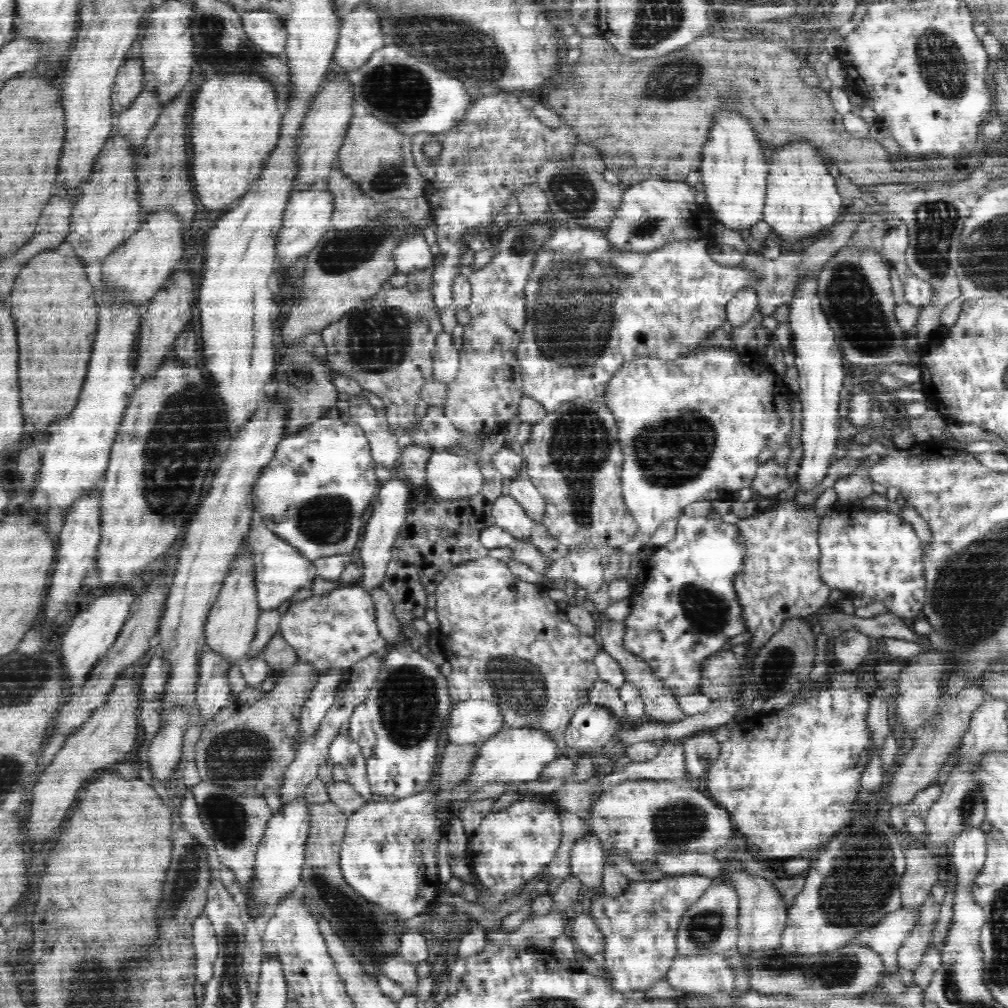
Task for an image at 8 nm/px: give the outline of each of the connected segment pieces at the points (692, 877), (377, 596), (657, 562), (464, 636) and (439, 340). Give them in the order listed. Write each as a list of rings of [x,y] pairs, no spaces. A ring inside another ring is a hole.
[[[697,874],[665,876],[656,881],[629,881],[622,896],[608,896],[602,892],[591,897],[589,915],[594,917],[596,925],[606,939],[606,951],[603,952],[603,968],[607,972],[605,980],[620,993],[630,990],[650,989],[656,981],[666,977],[672,961],[677,954],[677,930],[684,913],[710,888],[717,879]]]
[[[375,587],[370,593],[374,602],[375,617],[380,636],[386,640],[388,645],[396,645],[397,643],[408,643],[402,636],[400,629],[401,623],[395,615],[394,605],[389,595],[381,590],[381,587]]]
[[[682,515],[676,522],[674,540],[657,547],[650,558],[640,560],[639,576],[632,585],[631,612],[623,620],[625,633],[622,644],[628,653],[644,659],[654,674],[679,698],[699,692],[703,663],[720,653],[730,638],[744,632],[742,608],[737,602],[733,579],[744,562],[745,541],[734,524],[726,524],[722,519]]]
[[[483,557],[458,564],[445,574],[443,582],[440,582],[434,593],[437,601],[434,609],[437,612],[438,621],[440,621],[440,628],[434,636],[438,640],[438,645],[440,645],[446,661],[452,668],[451,673],[447,676],[447,681],[448,695],[450,695],[450,699],[454,704],[468,698],[497,700],[504,709],[504,724],[510,724],[510,726],[536,726],[536,730],[554,736],[557,742],[563,738],[566,727],[579,706],[589,703],[589,690],[599,679],[598,670],[593,664],[593,659],[602,651],[602,648],[598,647],[593,635],[580,633],[577,626],[570,622],[565,611],[558,607],[557,602],[550,599],[550,596],[548,596],[549,591],[542,583],[530,584],[530,582],[522,582],[522,580],[515,578],[508,569],[505,560]]]
[[[446,331],[436,337],[433,350],[433,380],[448,384],[459,372],[459,344]]]

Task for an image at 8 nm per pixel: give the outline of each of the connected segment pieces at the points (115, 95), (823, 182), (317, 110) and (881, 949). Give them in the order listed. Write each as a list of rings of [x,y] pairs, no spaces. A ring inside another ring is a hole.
[[[127,57],[126,64],[120,68],[112,88],[111,102],[114,116],[128,110],[142,92],[143,82],[143,61],[139,57]]]
[[[790,140],[771,157],[762,215],[779,238],[784,242],[798,242],[812,234],[818,236],[824,226],[839,222],[847,203],[838,195],[836,182],[812,142]]]
[[[347,74],[330,76],[322,85],[320,94],[312,104],[312,111],[308,111],[306,124],[303,125],[302,140],[299,143],[298,163],[299,170],[292,192],[302,190],[310,183],[320,184],[330,176],[332,161],[336,158],[340,146],[343,145],[348,126],[353,118],[352,103],[355,101],[353,89],[350,89],[351,80]]]
[[[900,907],[887,914],[874,928],[860,932],[855,937],[854,942],[872,947],[883,958],[885,972],[889,977],[898,976],[897,948],[900,948],[909,932],[918,924],[918,910]]]

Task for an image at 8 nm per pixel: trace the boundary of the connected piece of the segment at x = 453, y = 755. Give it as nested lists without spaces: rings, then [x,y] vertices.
[[[448,743],[437,762],[436,779],[444,790],[451,790],[470,776],[474,760],[478,756],[479,744]]]

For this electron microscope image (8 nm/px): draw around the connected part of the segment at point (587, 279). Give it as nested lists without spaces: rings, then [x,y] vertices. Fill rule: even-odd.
[[[553,221],[553,230],[550,231],[549,238],[545,240],[544,246],[537,250],[533,269],[530,271],[524,287],[528,322],[524,328],[522,344],[517,346],[517,358],[520,362],[520,368],[524,372],[522,374],[524,376],[524,394],[538,400],[546,408],[546,412],[553,413],[563,402],[599,400],[606,396],[607,385],[610,384],[615,374],[627,363],[635,361],[637,357],[656,357],[665,361],[676,361],[679,358],[687,357],[688,354],[699,352],[702,350],[699,347],[700,344],[727,321],[726,307],[736,296],[736,293],[742,289],[756,289],[762,284],[762,275],[756,271],[751,271],[742,264],[741,266],[724,266],[723,263],[717,263],[711,254],[708,254],[707,247],[711,243],[707,240],[670,242],[670,244],[648,251],[646,254],[642,254],[642,252],[636,254],[634,251],[616,252],[608,240],[610,238],[606,238],[606,234],[602,230]]]

